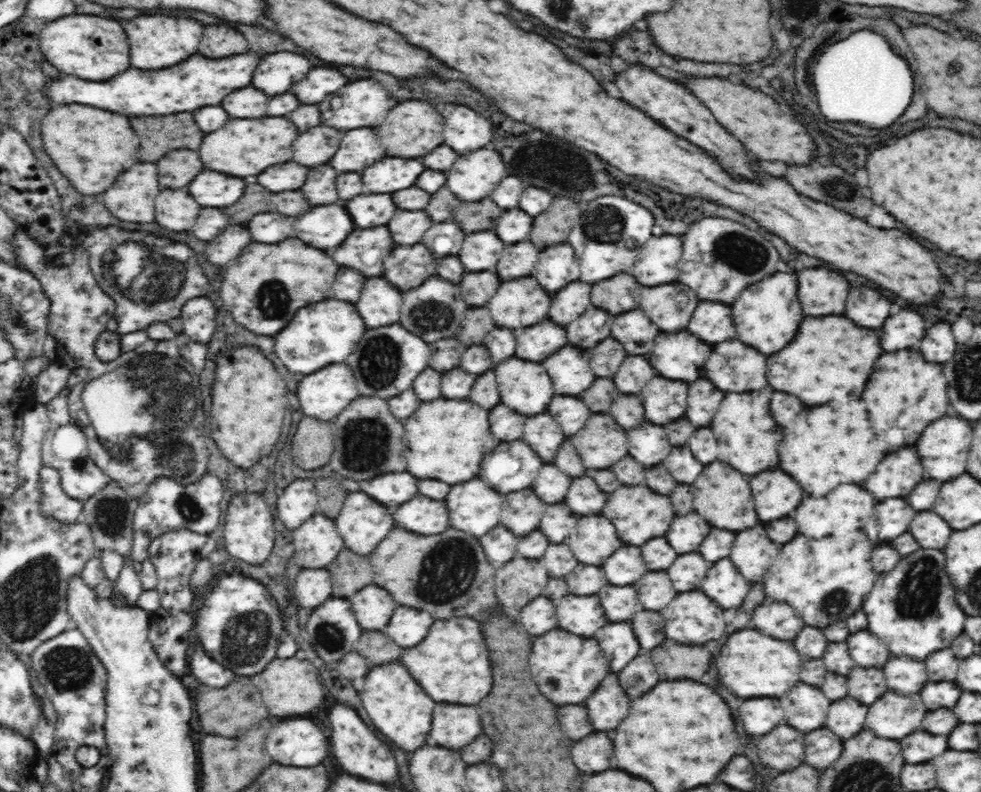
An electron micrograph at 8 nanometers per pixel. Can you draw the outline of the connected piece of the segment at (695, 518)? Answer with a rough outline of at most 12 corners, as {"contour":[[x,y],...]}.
{"contour":[[692,512],[676,516],[666,540],[678,554],[696,552],[710,528]]}

